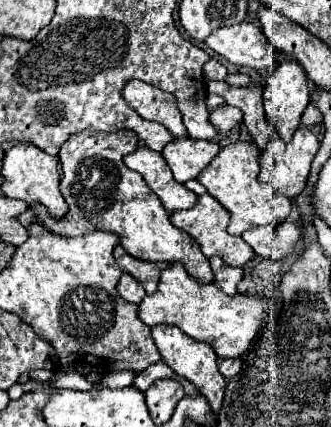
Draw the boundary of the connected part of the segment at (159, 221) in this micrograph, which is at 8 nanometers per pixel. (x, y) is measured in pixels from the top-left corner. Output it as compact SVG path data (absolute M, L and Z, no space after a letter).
M120 129L114 133L76 133L70 137L62 149L62 195L68 203L68 213L60 219L48 215L43 205L30 205L36 217L52 231L68 237L78 237L94 229L118 233L120 245L136 259L144 261L180 261L186 271L200 279L202 283L212 281L212 271L208 259L202 255L200 245L182 229L174 227L170 213L166 215L164 205L158 201L158 195L146 185L144 177L124 165L124 157L138 149L138 137L134 131Z

